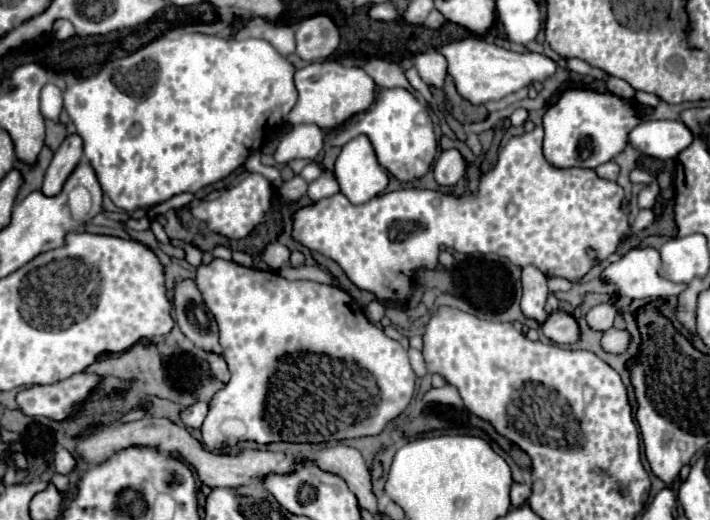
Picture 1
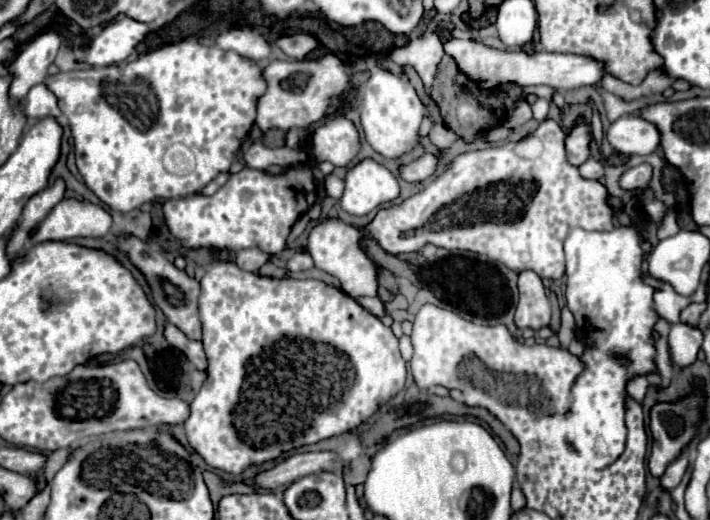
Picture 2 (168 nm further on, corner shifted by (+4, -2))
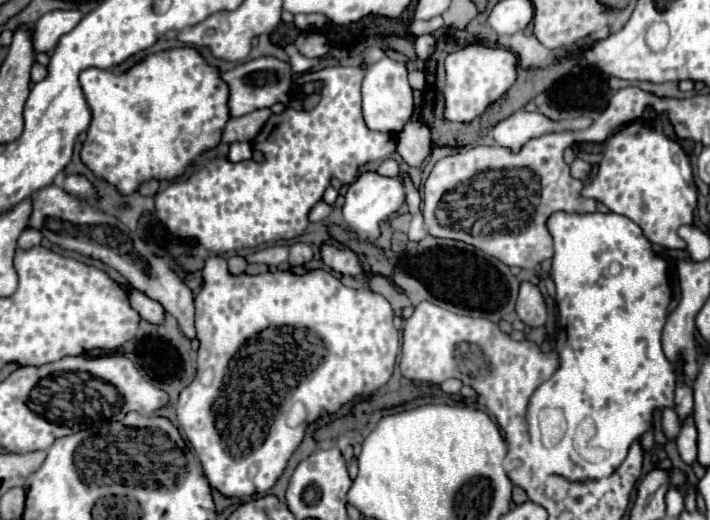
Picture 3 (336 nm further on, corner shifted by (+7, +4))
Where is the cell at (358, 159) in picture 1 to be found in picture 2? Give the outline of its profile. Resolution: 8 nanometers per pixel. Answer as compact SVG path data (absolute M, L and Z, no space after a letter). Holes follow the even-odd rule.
M364 159L352 167L344 183L346 189L340 199L340 207L356 217L368 215L370 211L394 201L400 195L398 179L372 159Z

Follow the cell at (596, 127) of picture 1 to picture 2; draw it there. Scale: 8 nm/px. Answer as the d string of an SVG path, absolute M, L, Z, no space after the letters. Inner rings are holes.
M578 121L578 125L568 133L566 137L566 155L570 165L582 165L586 159L590 159L590 127Z

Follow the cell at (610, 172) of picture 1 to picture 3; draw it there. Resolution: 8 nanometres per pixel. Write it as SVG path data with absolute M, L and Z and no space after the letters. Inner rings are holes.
M575 159L575 161L571 163L571 175L573 175L575 179L587 181L589 175L591 175L591 165L589 165L587 161L583 161L583 159Z

